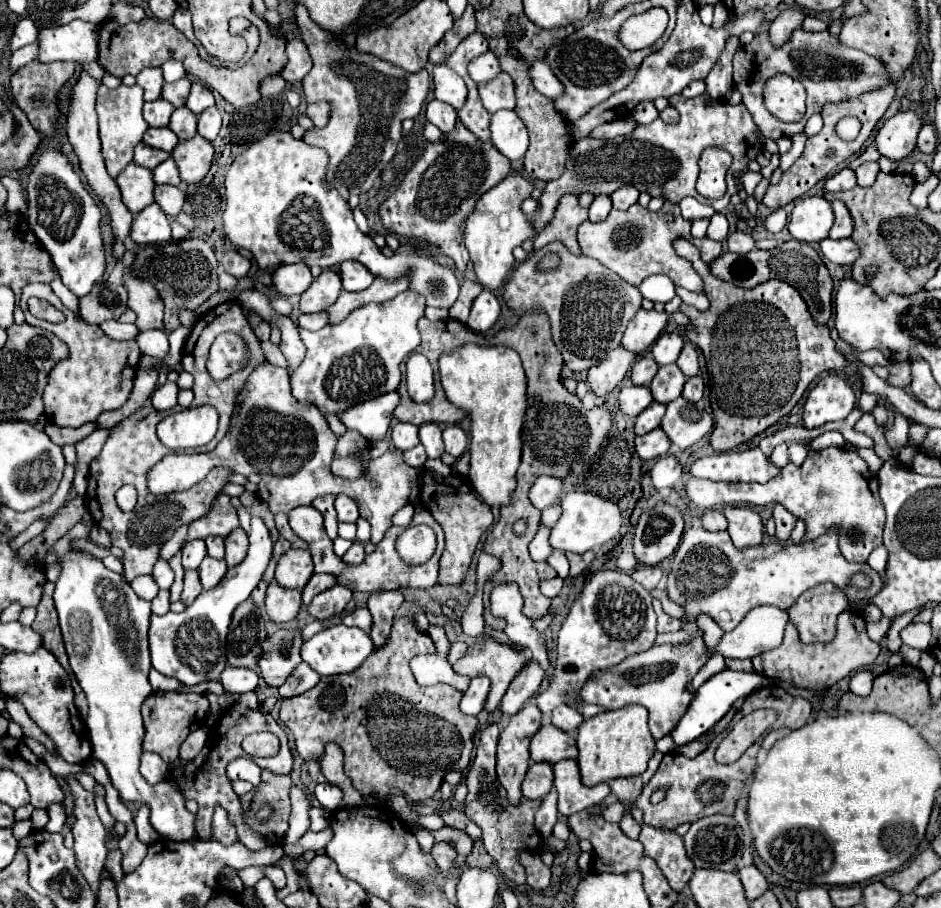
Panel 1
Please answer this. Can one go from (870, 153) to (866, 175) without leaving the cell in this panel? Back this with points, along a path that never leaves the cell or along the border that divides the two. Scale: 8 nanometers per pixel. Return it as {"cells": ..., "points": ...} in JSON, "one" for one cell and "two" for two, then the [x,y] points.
{"cells":"two","points":[[855,170],[864,163],[878,162]]}

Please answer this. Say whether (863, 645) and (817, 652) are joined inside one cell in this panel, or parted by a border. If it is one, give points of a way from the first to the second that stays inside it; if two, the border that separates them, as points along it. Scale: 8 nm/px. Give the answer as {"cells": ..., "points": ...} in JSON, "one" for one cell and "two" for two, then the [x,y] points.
{"cells":"one","points":[[840,655]]}

